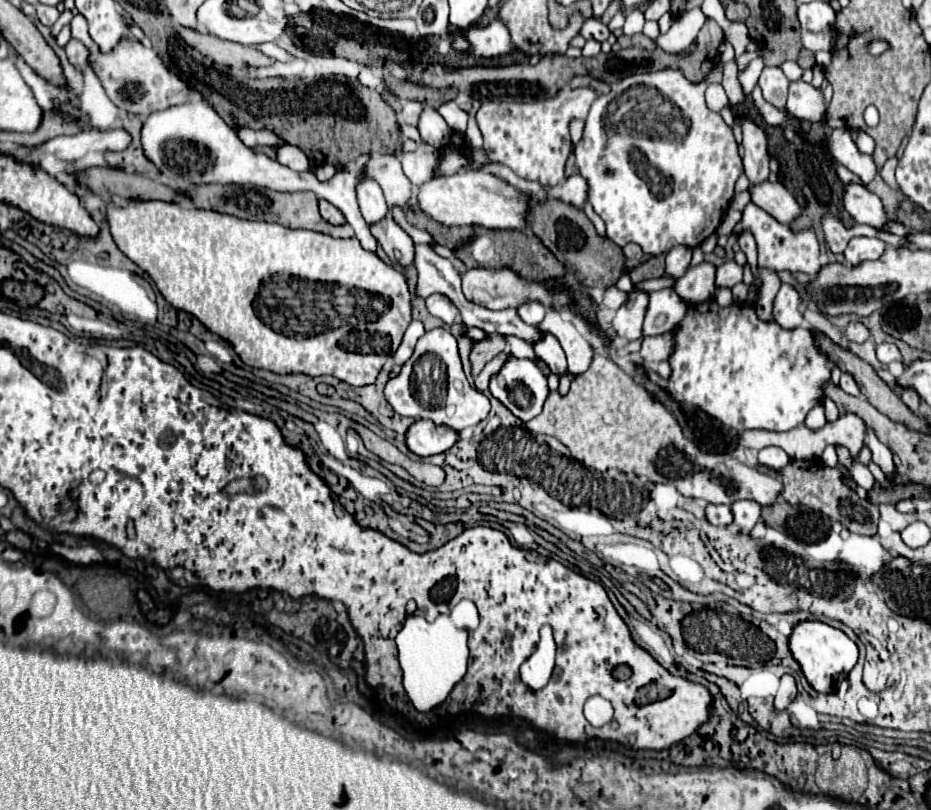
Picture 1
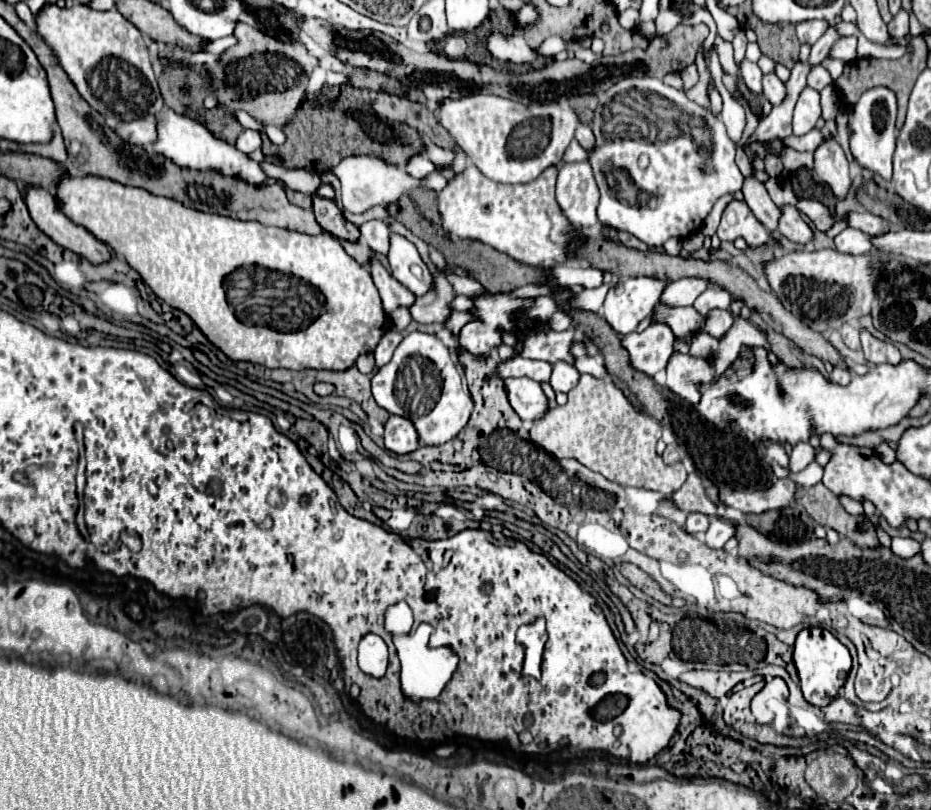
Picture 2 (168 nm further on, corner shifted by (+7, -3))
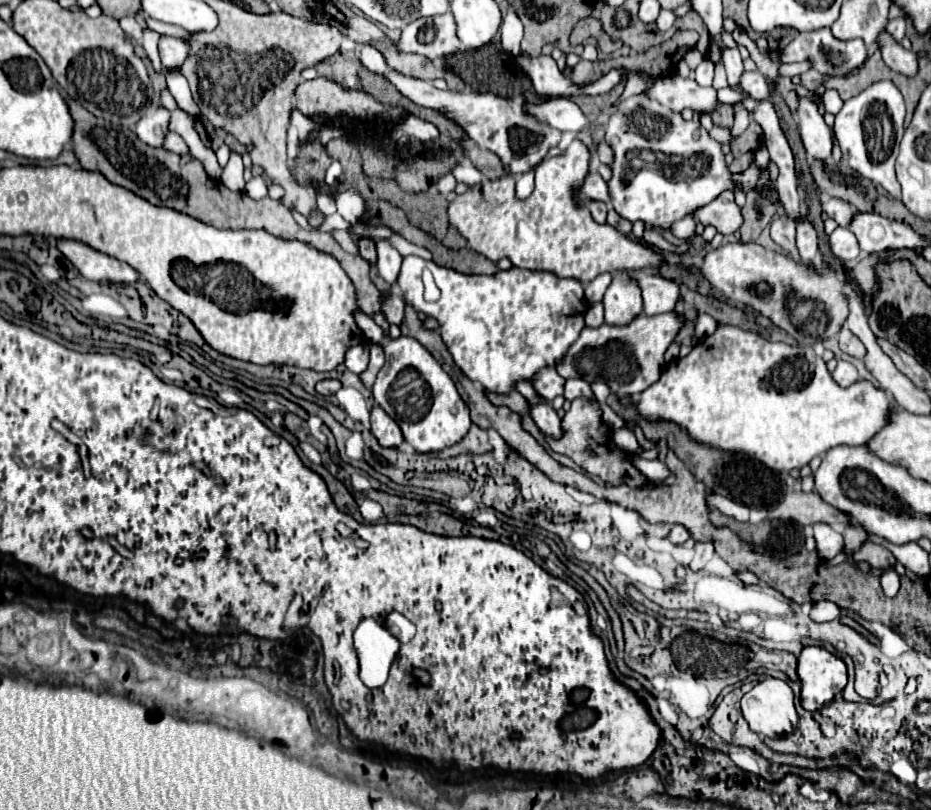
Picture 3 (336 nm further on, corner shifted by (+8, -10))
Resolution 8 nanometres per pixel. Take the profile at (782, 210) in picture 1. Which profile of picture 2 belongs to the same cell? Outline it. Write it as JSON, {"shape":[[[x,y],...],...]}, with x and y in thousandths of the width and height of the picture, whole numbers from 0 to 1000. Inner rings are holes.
{"shape":[[[843,254],[841,257],[841,267],[837,272],[837,286],[847,294],[850,299],[856,299],[856,301],[869,301],[873,296],[873,284],[871,279],[860,269],[858,259],[854,254]]]}

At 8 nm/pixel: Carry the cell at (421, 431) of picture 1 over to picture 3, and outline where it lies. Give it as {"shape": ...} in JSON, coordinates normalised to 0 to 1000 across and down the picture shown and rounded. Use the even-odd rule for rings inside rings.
{"shape":[[[406,500],[397,510],[397,520],[400,520],[400,535],[410,552],[425,554],[434,547],[434,540],[432,540],[427,522],[421,515],[417,515]]]}

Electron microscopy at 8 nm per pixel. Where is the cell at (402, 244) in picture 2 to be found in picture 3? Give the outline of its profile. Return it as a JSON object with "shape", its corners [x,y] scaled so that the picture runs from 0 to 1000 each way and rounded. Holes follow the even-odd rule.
{"shape":[[[438,315],[432,320],[425,349],[438,377],[473,396],[473,414],[496,460],[531,485],[546,485],[554,470],[569,468],[580,451],[599,448],[621,419],[632,381],[623,347],[602,347],[593,337],[567,337],[554,330],[535,335],[531,342],[496,340],[453,317]],[[455,330],[464,335],[475,362],[468,374],[460,374],[453,367],[451,337]]]}

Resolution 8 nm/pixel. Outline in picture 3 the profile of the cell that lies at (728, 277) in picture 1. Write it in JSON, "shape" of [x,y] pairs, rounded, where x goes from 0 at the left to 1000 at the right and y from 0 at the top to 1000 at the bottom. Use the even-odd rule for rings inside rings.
{"shape":[[[698,332],[685,335],[681,342],[690,357],[692,389],[720,386],[728,377],[728,372],[730,372],[730,352],[728,349],[718,347]]]}

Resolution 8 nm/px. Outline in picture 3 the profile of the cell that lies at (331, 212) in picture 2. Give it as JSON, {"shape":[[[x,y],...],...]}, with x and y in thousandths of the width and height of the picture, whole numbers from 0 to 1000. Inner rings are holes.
{"shape":[[[387,295],[385,298],[385,310],[387,315],[397,322],[397,325],[404,325],[404,307],[402,307],[402,298],[400,295]]]}

